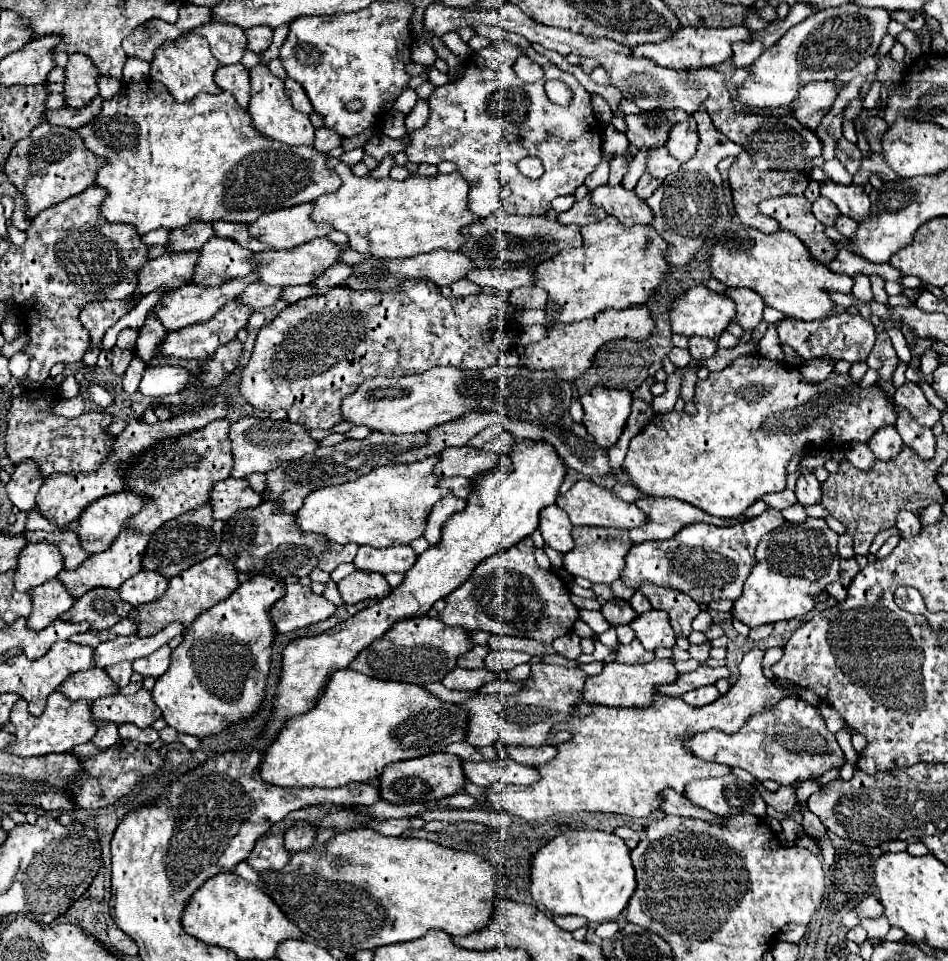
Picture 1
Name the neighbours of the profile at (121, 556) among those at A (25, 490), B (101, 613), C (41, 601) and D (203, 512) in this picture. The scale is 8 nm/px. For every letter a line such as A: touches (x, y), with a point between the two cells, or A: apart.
A: apart
B: touches (96, 588)
C: touches (65, 588)
D: touches (143, 552)

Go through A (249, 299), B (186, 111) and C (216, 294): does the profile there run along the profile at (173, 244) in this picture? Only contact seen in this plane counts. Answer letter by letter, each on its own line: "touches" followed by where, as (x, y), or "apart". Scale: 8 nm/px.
A: apart
B: touches (191, 223)
C: apart

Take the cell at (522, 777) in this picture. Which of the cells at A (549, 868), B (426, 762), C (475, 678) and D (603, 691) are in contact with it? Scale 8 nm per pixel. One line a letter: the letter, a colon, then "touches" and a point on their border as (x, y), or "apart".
A: apart
B: touches (462, 770)
C: apart
D: apart

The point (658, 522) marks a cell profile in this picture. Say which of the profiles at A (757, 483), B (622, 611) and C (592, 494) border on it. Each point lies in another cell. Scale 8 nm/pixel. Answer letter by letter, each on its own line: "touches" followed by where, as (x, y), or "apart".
A: touches (693, 506)
B: apart
C: touches (644, 515)

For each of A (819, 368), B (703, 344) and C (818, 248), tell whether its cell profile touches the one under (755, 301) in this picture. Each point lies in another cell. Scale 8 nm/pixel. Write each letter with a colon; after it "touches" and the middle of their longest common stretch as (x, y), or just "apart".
A: apart
B: apart
C: apart

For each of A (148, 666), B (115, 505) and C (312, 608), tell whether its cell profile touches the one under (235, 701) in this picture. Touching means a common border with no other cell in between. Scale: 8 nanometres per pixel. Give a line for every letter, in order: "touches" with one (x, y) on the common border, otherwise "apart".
A: touches (168, 666)
B: apart
C: touches (271, 607)

